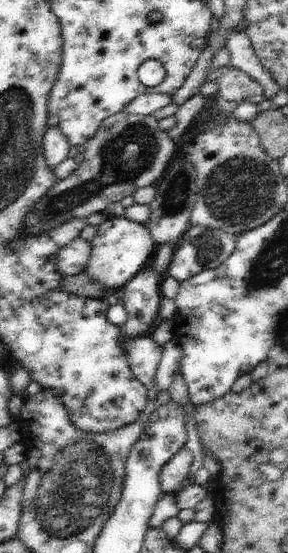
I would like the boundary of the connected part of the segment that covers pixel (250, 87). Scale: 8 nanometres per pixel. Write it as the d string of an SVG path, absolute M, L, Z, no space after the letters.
M223 67L210 74L210 80L215 80L219 84L218 95L237 107L245 102L254 102L258 105L266 99L263 88L257 84L257 80L237 67Z

